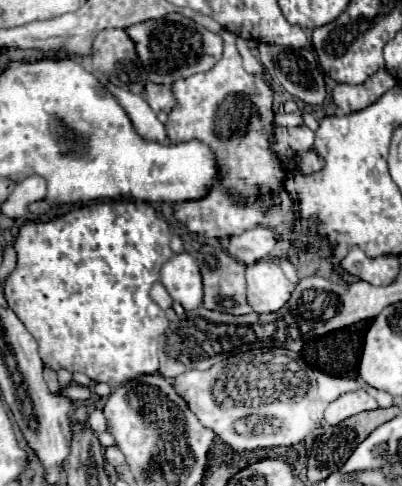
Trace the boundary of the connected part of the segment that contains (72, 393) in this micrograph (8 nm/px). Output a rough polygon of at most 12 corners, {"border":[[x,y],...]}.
{"border":[[70,385],[60,391],[76,401],[88,401],[92,391],[88,387]]}

